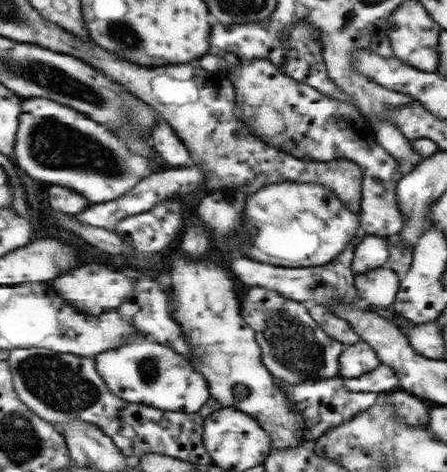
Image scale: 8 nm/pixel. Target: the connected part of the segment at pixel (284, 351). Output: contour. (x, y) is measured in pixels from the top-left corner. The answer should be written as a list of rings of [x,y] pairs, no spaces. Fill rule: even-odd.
[[[261,286],[248,290],[245,298],[240,314],[244,314],[244,322],[255,334],[264,366],[276,380],[298,384],[306,380],[338,376],[338,358],[345,345],[330,338],[301,302],[284,298],[280,293]]]

